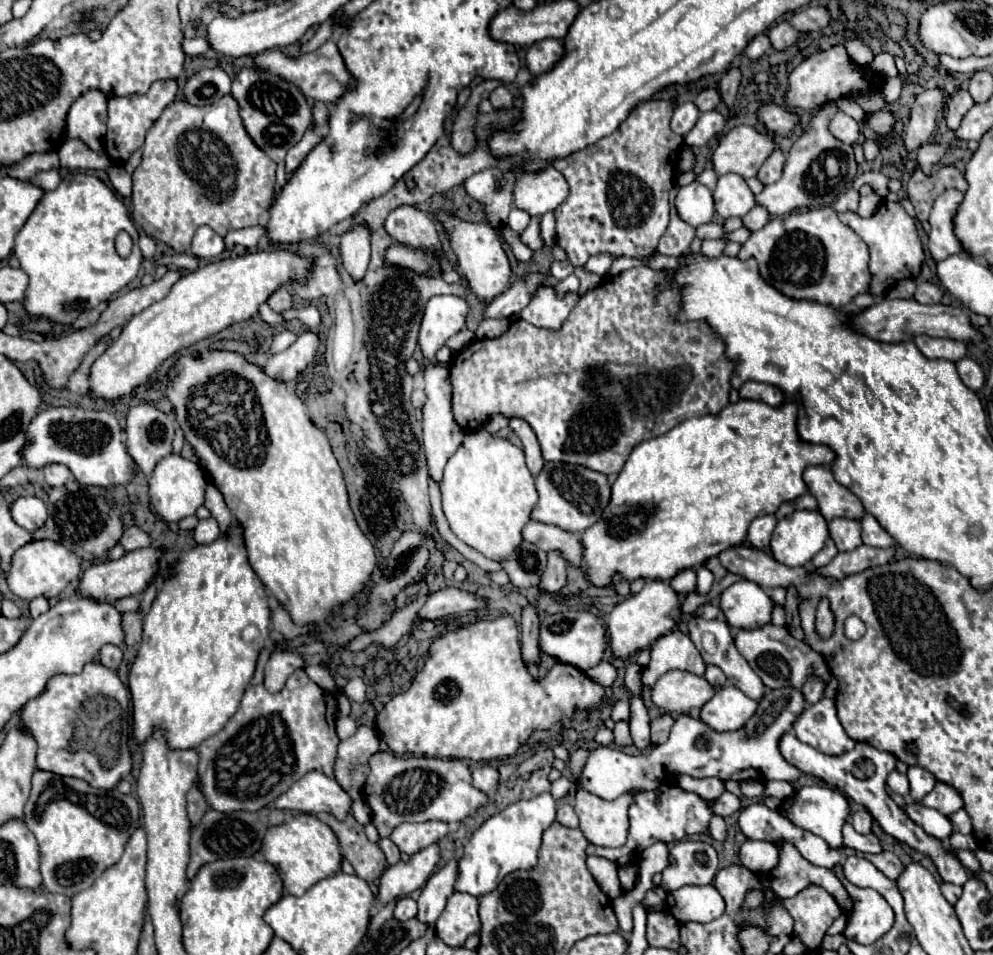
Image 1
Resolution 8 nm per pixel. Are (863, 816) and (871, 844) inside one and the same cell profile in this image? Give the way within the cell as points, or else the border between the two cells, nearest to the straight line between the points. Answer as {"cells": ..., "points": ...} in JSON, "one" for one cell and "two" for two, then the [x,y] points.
{"cells":"two","points":[[850,821],[853,825],[853,828],[858,833],[870,834],[871,832]]}

